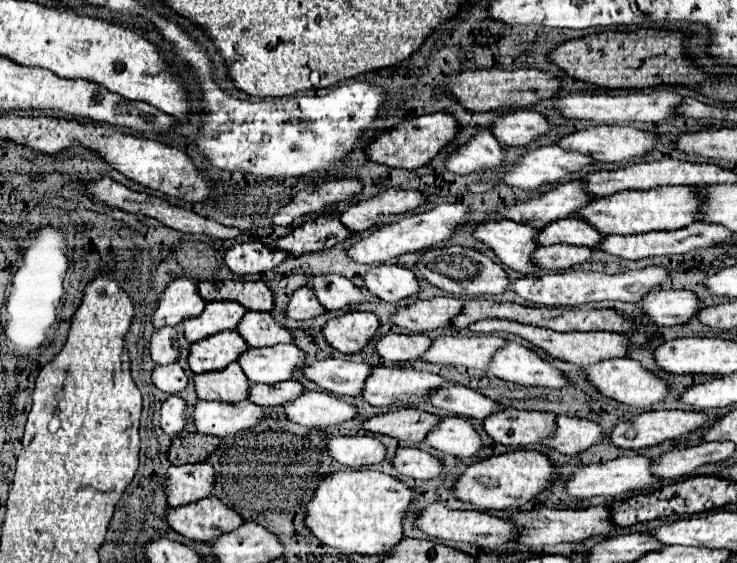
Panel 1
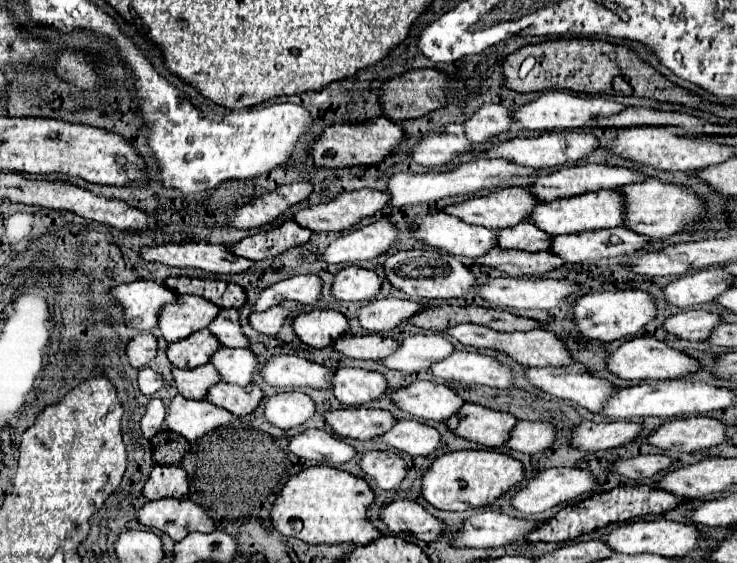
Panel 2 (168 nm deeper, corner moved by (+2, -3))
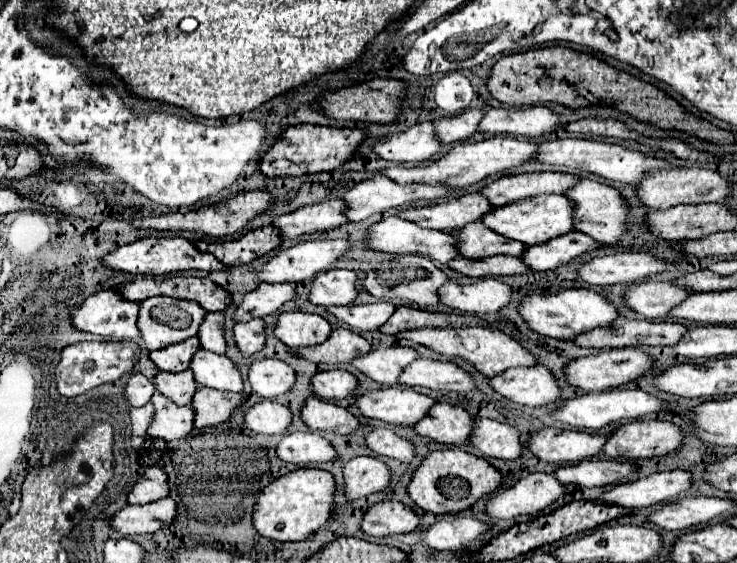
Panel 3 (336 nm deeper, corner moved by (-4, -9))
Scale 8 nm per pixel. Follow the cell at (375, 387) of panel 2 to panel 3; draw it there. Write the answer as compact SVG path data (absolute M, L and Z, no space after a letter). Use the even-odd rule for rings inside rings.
M319 370L311 378L311 392L317 398L333 400L355 394L357 378L345 370Z

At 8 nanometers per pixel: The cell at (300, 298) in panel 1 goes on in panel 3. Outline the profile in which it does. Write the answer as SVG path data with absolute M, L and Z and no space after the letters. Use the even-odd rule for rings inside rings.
M261 320L235 324L233 336L235 336L235 344L237 344L239 352L245 356L251 356L265 346L265 326Z

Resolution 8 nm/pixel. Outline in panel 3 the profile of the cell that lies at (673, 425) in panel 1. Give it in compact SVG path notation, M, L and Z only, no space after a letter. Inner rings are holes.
M541 428L531 434L529 450L543 462L571 464L601 452L605 442L605 436L591 436L585 432L561 428Z

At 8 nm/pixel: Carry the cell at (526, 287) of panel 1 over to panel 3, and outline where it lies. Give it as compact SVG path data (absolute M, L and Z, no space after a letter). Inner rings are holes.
M481 278L473 284L461 286L457 282L445 282L439 288L441 304L467 314L497 312L511 300L511 288L495 278Z

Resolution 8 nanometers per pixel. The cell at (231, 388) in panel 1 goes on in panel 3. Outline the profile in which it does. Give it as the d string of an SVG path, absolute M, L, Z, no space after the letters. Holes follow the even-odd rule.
M191 370L183 372L157 372L151 378L157 392L161 392L165 398L175 402L177 406L187 406L193 400L193 392L197 390L197 384L193 380Z

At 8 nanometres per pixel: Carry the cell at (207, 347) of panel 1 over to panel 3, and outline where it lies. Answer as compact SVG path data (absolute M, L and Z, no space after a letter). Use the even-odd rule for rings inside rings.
M193 336L183 342L175 342L161 350L149 352L149 360L153 360L153 364L163 372L183 372L189 368L195 350L199 350L199 340Z

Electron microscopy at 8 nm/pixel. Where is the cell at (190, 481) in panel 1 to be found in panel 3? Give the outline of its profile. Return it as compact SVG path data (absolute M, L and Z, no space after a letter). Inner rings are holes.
M151 466L129 490L127 502L129 504L147 504L147 502L161 500L165 496L167 496L167 476L161 468Z

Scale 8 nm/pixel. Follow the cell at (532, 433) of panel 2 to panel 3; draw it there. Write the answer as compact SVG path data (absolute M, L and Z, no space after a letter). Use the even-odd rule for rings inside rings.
M475 418L473 430L469 434L469 444L487 458L515 460L521 454L519 432L509 424L487 418Z

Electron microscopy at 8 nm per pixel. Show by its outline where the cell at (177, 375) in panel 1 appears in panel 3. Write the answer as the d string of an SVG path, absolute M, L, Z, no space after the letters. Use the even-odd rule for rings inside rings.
M131 374L125 384L123 396L127 398L127 402L131 406L145 406L151 400L153 392L155 392L155 388L149 378L145 378L143 374Z

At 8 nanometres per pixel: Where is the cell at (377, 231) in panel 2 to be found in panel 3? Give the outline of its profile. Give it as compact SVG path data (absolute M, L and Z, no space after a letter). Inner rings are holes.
M337 238L299 242L271 256L259 270L257 280L267 284L273 284L273 282L297 284L299 280L309 280L317 272L329 270L331 264L345 250L347 250L347 242Z

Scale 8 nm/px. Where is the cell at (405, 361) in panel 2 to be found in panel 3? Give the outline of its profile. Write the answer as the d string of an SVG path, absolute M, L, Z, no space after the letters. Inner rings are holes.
M391 346L391 348L373 348L369 354L355 358L353 366L371 380L385 386L393 386L401 370L413 360L417 360L417 352L413 348Z

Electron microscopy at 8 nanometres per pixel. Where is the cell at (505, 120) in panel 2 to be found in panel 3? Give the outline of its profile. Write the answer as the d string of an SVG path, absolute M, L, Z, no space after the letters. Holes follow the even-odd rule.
M465 110L457 116L437 118L437 120L433 120L435 136L439 134L441 144L453 144L453 142L469 140L475 134L481 116L483 116L481 110Z

